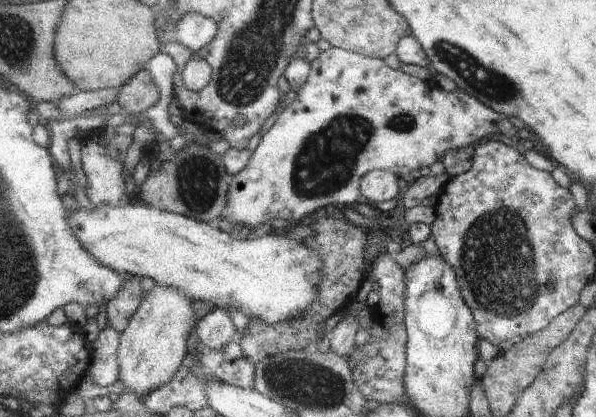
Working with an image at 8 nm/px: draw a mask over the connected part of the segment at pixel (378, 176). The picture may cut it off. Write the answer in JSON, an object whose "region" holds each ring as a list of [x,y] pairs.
{"region":[[[374,170],[362,180],[362,195],[371,202],[385,203],[402,196],[399,176],[388,170]]]}

